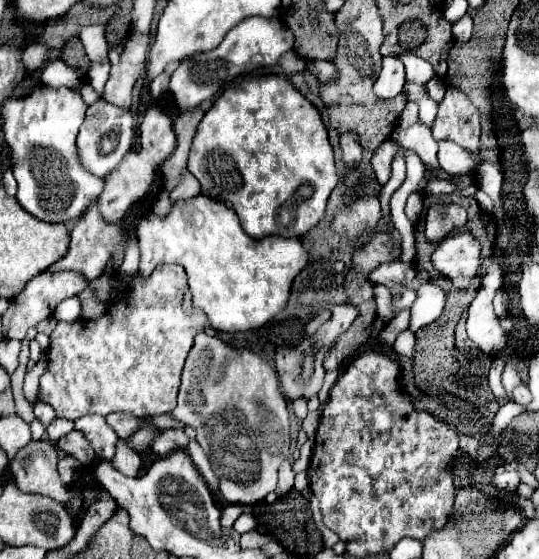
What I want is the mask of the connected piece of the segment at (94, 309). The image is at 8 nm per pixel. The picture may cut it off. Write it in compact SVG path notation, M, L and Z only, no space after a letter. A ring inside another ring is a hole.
M84 289L78 297L82 301L82 319L98 319L106 311L106 305L98 303L90 289Z

